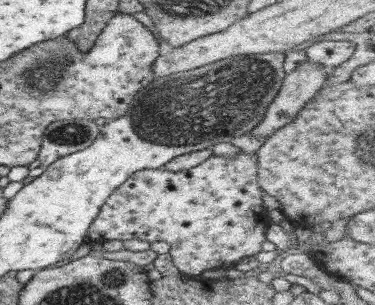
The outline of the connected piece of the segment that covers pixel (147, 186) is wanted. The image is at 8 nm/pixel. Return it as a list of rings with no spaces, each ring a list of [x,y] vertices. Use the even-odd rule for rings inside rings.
[[[256,152],[248,155],[247,153],[239,153],[238,155],[228,156],[215,156],[211,155],[206,159],[203,159],[199,164],[178,172],[170,172],[162,167],[156,169],[138,170],[134,174],[131,174],[129,178],[123,184],[119,184],[113,194],[109,195],[103,204],[99,207],[99,212],[95,215],[95,218],[89,224],[86,234],[86,240],[96,241],[99,243],[107,242],[107,240],[129,240],[130,238],[137,238],[137,240],[143,240],[143,242],[155,242],[163,241],[169,245],[168,253],[172,257],[172,262],[176,266],[176,270],[179,273],[184,274],[201,274],[203,270],[209,270],[209,268],[225,268],[226,266],[233,266],[236,261],[245,258],[245,256],[254,256],[260,251],[261,244],[266,240],[264,237],[264,230],[267,230],[269,220],[267,213],[269,210],[263,207],[261,196],[265,193],[261,191],[261,188],[257,186],[256,164],[257,164]]]

